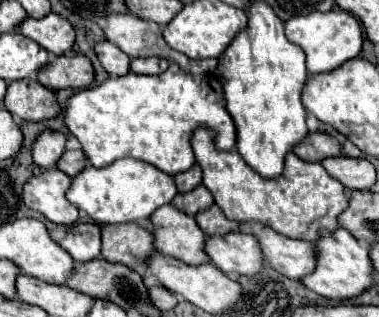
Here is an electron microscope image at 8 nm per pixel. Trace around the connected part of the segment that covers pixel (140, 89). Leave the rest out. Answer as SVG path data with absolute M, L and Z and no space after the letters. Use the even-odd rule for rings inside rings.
M172 62L170 68L158 76L128 72L126 76L108 78L104 84L80 90L68 100L64 122L80 140L86 158L96 168L106 168L120 158L136 158L176 176L196 164L190 138L198 126L216 132L214 144L218 150L234 150L236 126L224 106L222 84L216 76L184 74L180 66Z

